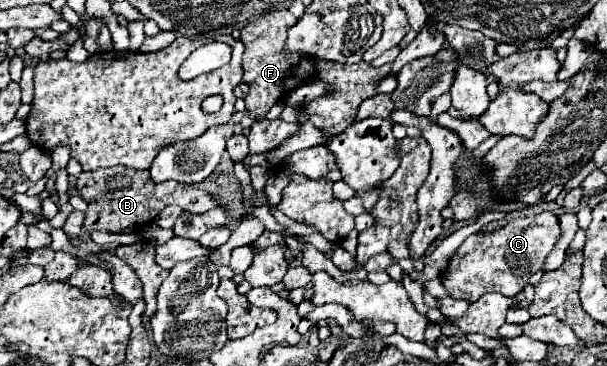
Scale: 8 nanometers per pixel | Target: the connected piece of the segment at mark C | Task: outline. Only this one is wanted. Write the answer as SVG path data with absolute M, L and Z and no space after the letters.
M540 213L536 217L514 219L504 229L492 235L472 233L450 259L448 269L442 275L444 287L452 299L464 299L470 303L494 291L506 297L514 297L524 289L528 279L542 269L542 263L546 255L554 249L558 237L560 225L554 213Z

